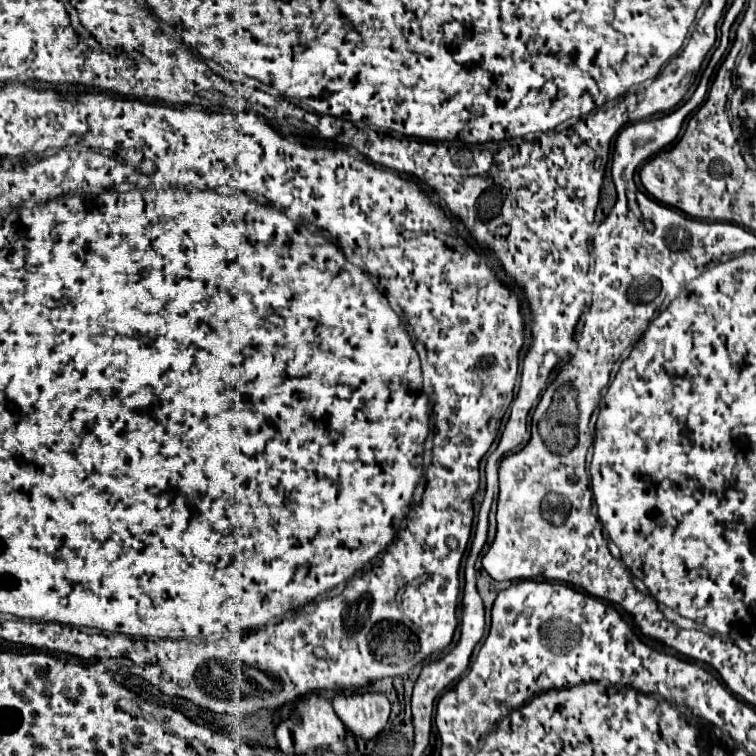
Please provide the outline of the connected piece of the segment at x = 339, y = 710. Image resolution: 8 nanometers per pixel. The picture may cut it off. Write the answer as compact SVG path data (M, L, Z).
M381 693L337 695L333 709L343 725L361 739L377 737L389 719L389 699Z

